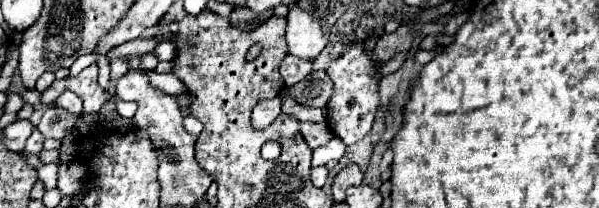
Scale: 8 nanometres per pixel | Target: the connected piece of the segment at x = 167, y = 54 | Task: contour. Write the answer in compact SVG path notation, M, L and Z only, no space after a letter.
M163 41L161 45L157 45L155 55L157 55L161 61L173 61L173 59L175 59L175 45L173 45L171 41Z

